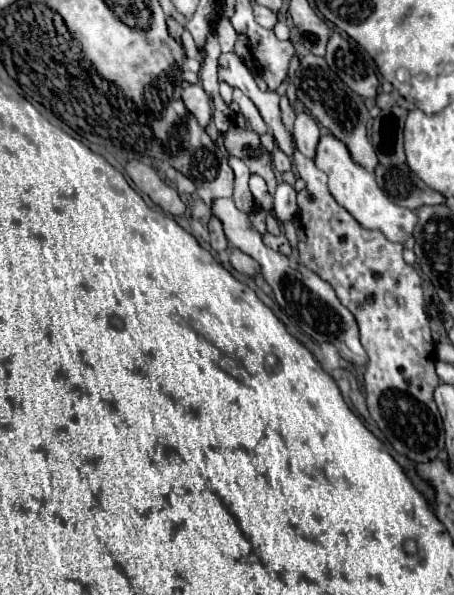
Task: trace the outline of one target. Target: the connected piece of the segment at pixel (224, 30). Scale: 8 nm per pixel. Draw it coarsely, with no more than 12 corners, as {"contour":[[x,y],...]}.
{"contour":[[228,17],[220,19],[218,41],[222,49],[232,49],[236,31]]}

